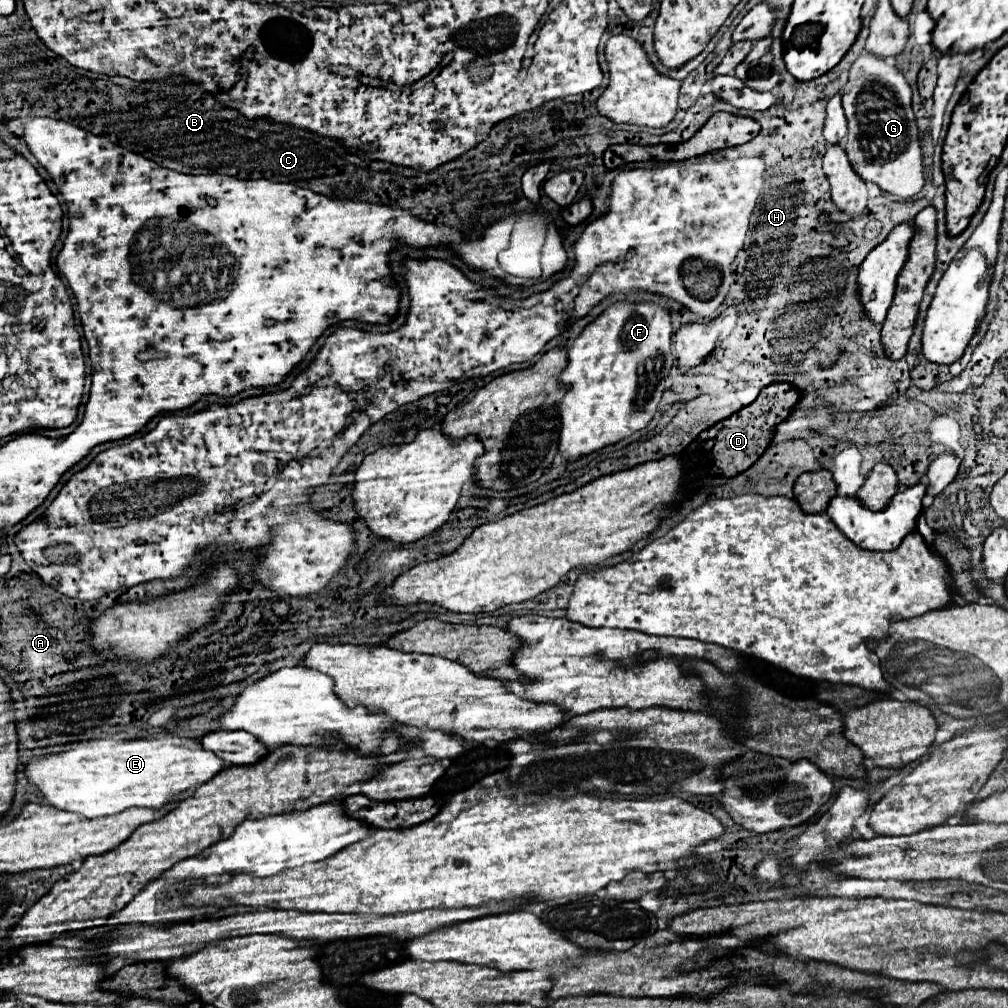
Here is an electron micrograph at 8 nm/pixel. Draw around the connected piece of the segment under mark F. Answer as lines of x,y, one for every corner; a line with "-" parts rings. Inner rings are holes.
654,301
612,303
602,315
584,327
568,351
568,367
560,383
570,385
560,401
560,451
566,459
578,459
648,425
666,389
666,377
674,367
672,315

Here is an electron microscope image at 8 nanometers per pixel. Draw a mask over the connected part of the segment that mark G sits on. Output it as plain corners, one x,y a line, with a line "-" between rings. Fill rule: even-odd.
866,49
850,67
850,77
842,93
842,107
848,119
846,153
864,181
876,183
882,191
900,199
912,199
924,185
922,151
918,145
918,127
912,113
912,89
904,75

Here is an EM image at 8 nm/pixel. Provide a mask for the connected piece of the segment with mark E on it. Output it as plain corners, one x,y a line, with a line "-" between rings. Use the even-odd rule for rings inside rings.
162,735
156,739
130,739
130,741
112,741
100,739
94,745
82,745
78,749
66,749
60,753
48,753
40,757
32,757
26,767
26,779
38,789
44,803
58,807
62,811
74,811
88,819
104,817
120,813
128,807
152,807
160,809
168,801
176,799
180,793
192,787
200,787
208,779
212,779
226,765
212,753
204,751
198,739
178,737
178,735

